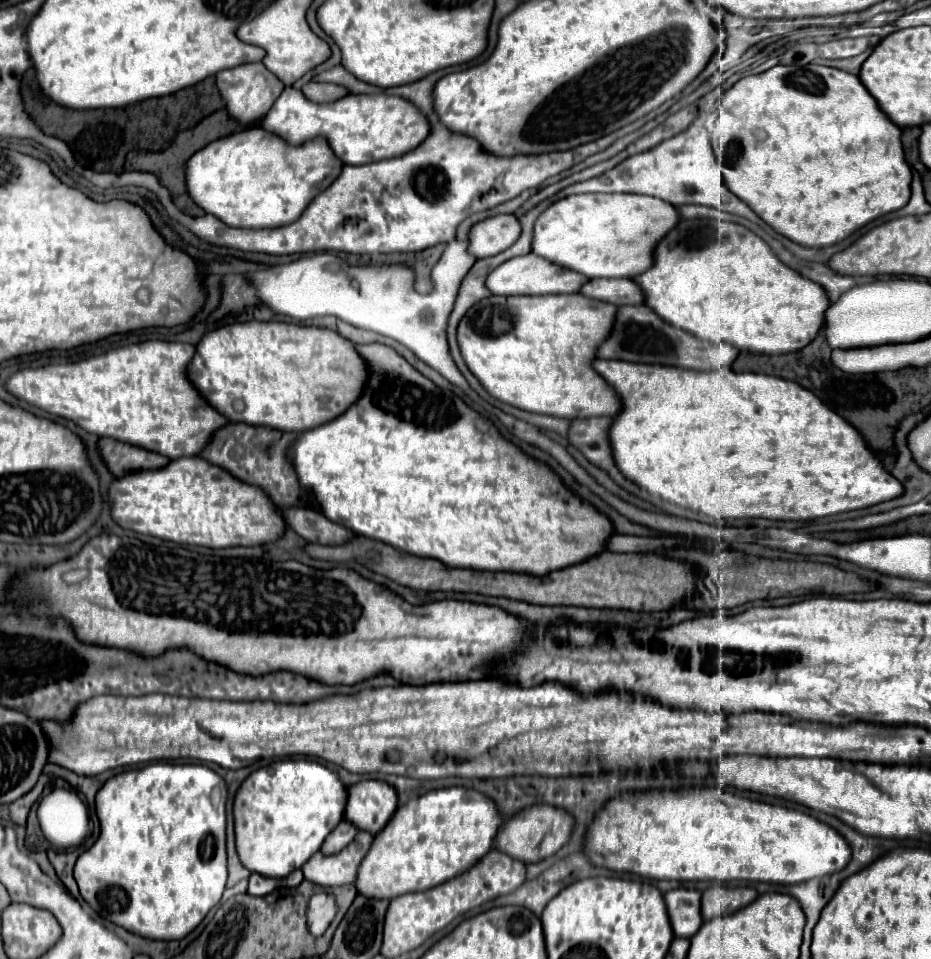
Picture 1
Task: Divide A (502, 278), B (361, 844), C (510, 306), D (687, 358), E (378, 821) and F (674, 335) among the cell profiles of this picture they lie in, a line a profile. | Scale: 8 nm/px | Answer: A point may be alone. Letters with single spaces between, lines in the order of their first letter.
A
B
C
D F
E

